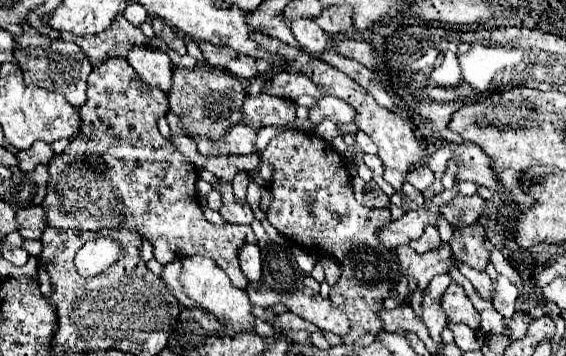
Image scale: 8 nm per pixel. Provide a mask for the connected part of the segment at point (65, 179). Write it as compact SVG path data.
M109 58L103 66L93 68L87 78L87 102L79 108L81 114L81 132L79 136L63 150L63 154L53 156L49 162L49 188L43 200L45 222L53 228L75 228L75 230L101 230L101 228L135 228L145 240L153 246L153 256L157 262L167 264L171 258L181 256L207 256L215 260L229 276L237 288L247 286L237 260L237 252L245 244L257 242L251 226L215 226L203 218L197 195L197 170L195 166L165 140L157 128L157 120L169 110L167 96L145 86L141 92L137 88L137 72L123 58Z

